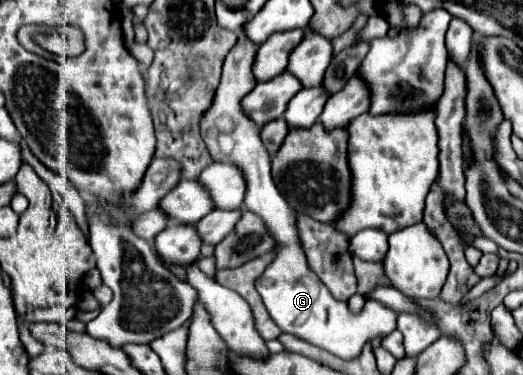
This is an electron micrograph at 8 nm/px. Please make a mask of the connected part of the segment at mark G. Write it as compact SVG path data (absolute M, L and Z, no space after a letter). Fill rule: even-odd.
M241 33L233 49L227 53L223 63L221 85L211 105L213 109L205 111L205 115L201 117L201 137L215 161L233 163L243 171L247 179L247 195L243 205L247 211L263 217L269 233L277 241L275 247L277 257L257 279L257 291L271 319L281 327L283 333L297 335L321 349L327 349L329 353L341 359L353 359L361 353L367 341L389 335L397 325L398 314L373 299L367 299L361 313L351 313L347 303L333 299L333 295L321 283L321 279L309 269L297 237L297 227L295 227L297 213L281 197L271 179L271 157L259 137L261 129L253 125L253 121L249 121L245 113L241 113L241 97L245 97L245 93L251 93L253 85L257 85L257 79L251 69L257 49L259 47L253 45L253 41L245 37L245 33Z

